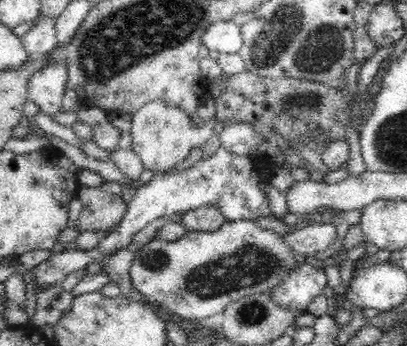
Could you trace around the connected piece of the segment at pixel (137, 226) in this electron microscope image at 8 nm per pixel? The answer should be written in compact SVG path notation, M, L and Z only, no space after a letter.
M220 147L216 154L204 160L197 161L191 168L181 172L170 170L155 175L152 181L140 186L136 195L127 201L127 211L124 219L92 248L82 250L74 248L52 254L48 259L32 269L31 273L37 282L36 290L49 288L60 284L63 279L88 265L98 263L100 259L116 253L120 249L132 245L132 237L142 231L148 223L164 216L185 214L188 211L212 205L218 209L226 221L252 220L258 217L276 217L270 210L267 198L262 193L267 183L270 183L271 169L275 167L259 154L234 155Z

